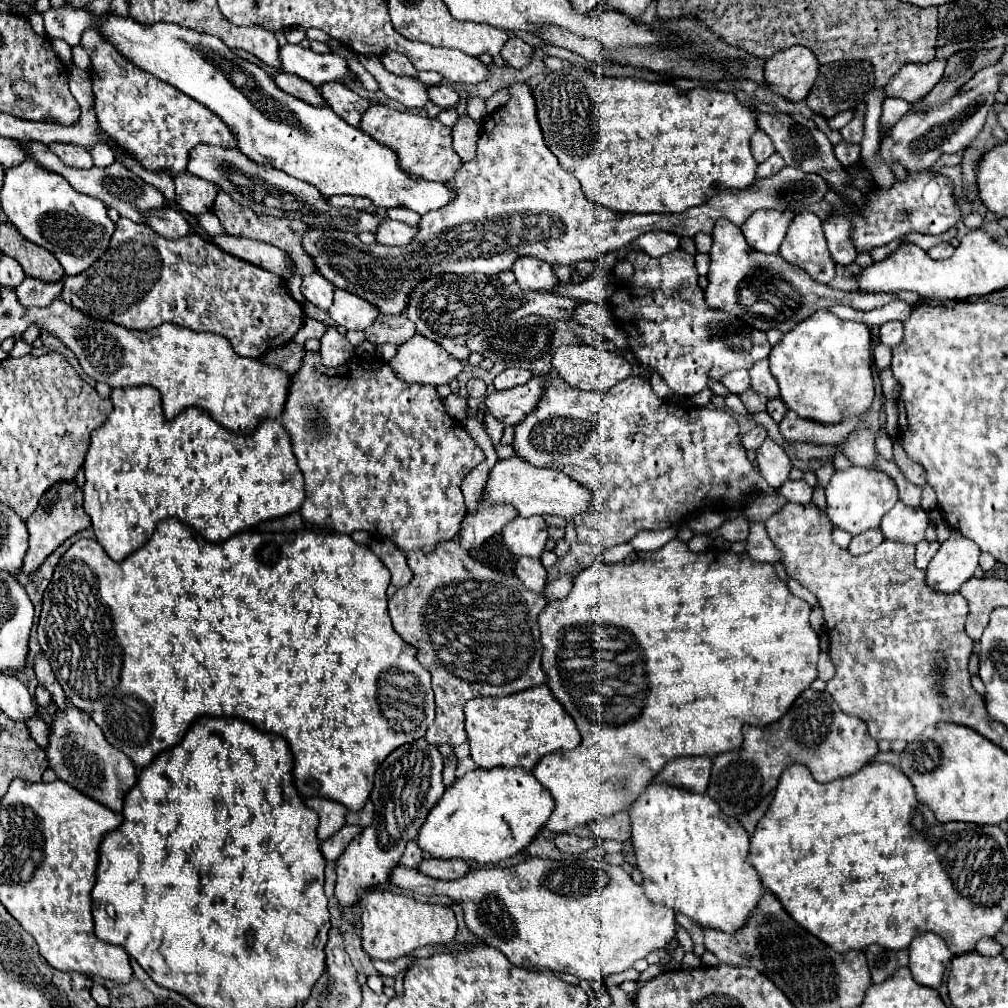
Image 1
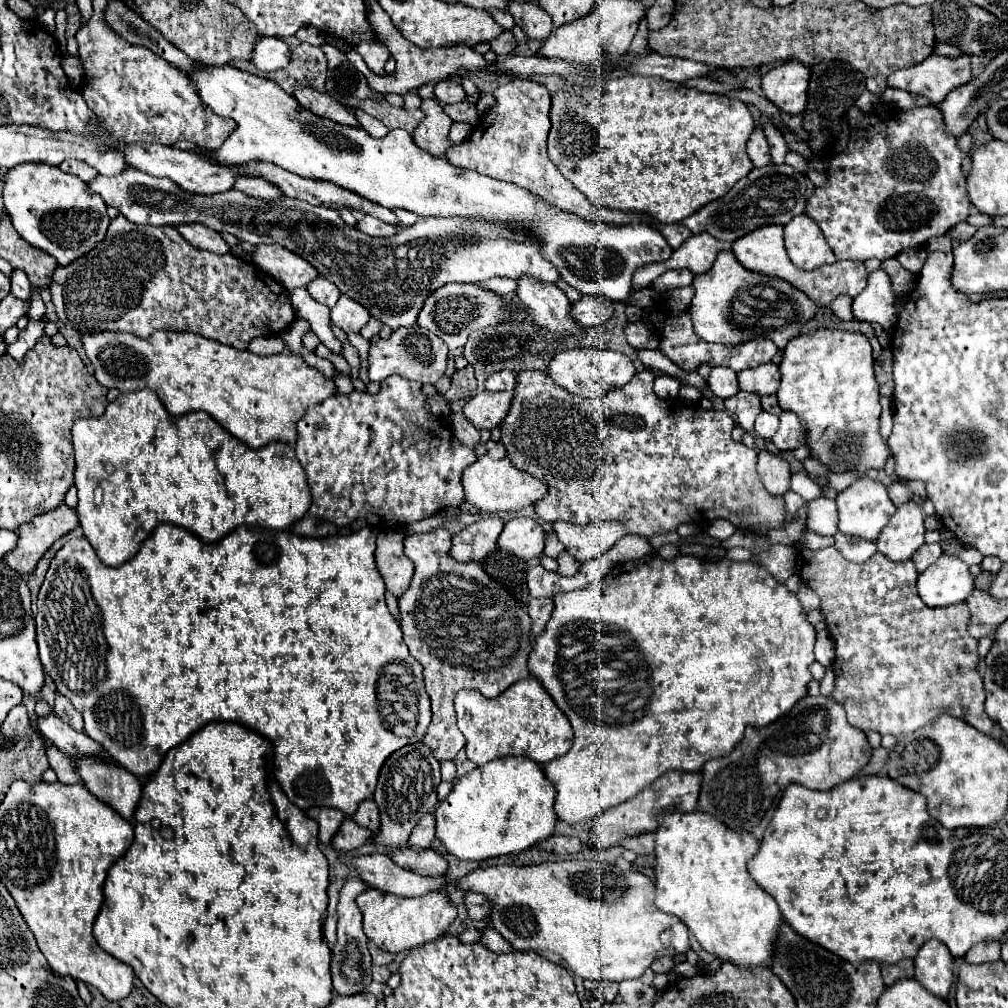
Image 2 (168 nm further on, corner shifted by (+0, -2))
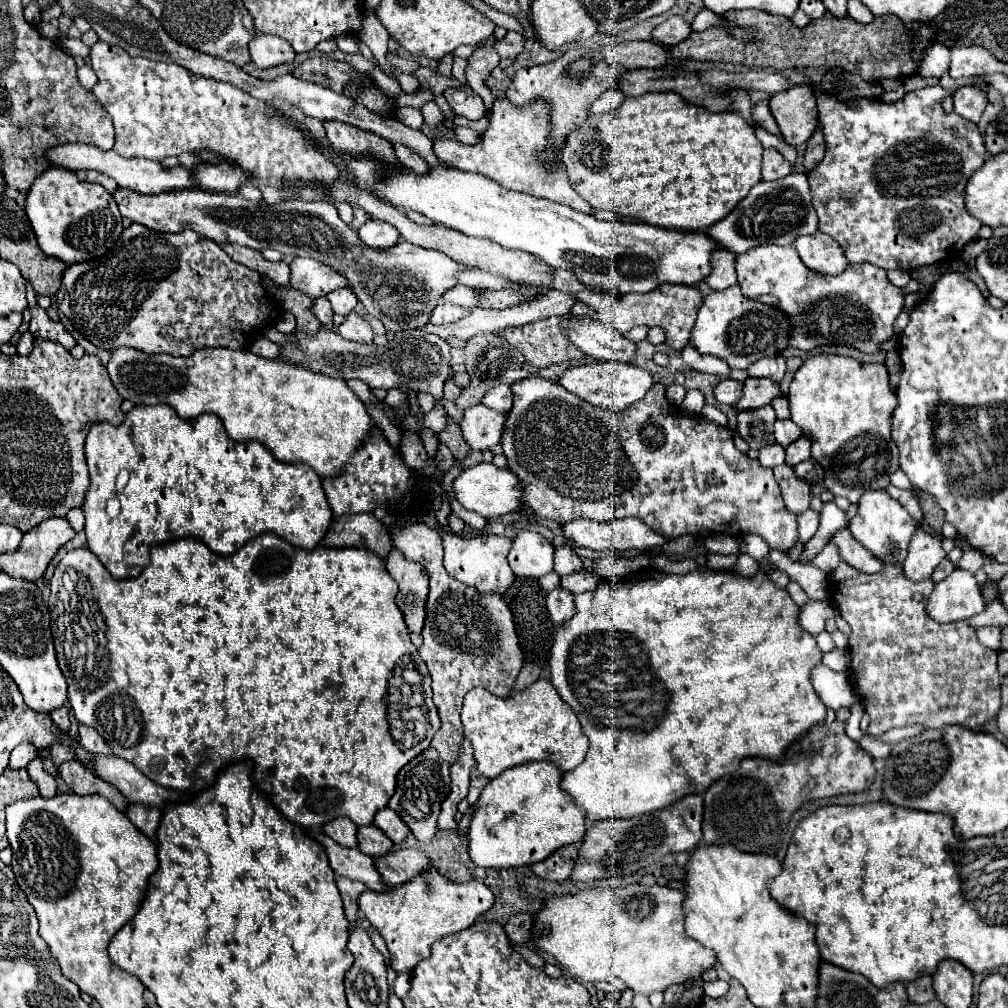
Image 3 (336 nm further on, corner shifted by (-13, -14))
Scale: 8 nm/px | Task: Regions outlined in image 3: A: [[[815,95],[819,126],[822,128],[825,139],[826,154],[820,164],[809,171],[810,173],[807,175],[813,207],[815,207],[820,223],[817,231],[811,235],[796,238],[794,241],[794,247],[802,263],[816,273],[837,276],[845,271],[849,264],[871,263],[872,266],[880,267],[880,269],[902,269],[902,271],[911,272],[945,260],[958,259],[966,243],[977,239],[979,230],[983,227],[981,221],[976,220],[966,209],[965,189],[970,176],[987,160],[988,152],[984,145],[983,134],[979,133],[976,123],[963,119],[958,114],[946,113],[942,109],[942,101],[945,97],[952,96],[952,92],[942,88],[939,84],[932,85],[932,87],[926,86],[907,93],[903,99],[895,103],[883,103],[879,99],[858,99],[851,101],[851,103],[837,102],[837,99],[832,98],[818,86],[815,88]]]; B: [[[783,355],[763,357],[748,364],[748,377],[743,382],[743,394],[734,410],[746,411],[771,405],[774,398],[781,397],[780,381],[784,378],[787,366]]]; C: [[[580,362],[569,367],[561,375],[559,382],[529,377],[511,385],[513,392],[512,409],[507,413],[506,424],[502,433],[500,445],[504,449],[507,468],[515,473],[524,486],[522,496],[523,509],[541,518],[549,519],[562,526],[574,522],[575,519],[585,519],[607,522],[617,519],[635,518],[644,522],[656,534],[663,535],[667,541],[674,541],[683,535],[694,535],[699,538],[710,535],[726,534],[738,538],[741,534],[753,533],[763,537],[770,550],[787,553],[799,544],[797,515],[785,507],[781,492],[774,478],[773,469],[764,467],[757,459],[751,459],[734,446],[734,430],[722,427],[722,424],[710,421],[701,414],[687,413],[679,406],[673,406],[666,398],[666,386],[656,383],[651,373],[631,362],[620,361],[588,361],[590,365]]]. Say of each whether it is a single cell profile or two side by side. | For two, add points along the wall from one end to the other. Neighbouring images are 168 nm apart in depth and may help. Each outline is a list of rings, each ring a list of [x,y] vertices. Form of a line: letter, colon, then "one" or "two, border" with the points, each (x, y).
A: two, border (818, 230), (827, 234), (842, 249), (843, 255), (849, 263)
B: two, border (748, 377), (766, 377), (778, 382)
C: two, border (559, 381), (567, 390), (595, 406), (614, 410), (622, 409), (641, 398), (654, 381)

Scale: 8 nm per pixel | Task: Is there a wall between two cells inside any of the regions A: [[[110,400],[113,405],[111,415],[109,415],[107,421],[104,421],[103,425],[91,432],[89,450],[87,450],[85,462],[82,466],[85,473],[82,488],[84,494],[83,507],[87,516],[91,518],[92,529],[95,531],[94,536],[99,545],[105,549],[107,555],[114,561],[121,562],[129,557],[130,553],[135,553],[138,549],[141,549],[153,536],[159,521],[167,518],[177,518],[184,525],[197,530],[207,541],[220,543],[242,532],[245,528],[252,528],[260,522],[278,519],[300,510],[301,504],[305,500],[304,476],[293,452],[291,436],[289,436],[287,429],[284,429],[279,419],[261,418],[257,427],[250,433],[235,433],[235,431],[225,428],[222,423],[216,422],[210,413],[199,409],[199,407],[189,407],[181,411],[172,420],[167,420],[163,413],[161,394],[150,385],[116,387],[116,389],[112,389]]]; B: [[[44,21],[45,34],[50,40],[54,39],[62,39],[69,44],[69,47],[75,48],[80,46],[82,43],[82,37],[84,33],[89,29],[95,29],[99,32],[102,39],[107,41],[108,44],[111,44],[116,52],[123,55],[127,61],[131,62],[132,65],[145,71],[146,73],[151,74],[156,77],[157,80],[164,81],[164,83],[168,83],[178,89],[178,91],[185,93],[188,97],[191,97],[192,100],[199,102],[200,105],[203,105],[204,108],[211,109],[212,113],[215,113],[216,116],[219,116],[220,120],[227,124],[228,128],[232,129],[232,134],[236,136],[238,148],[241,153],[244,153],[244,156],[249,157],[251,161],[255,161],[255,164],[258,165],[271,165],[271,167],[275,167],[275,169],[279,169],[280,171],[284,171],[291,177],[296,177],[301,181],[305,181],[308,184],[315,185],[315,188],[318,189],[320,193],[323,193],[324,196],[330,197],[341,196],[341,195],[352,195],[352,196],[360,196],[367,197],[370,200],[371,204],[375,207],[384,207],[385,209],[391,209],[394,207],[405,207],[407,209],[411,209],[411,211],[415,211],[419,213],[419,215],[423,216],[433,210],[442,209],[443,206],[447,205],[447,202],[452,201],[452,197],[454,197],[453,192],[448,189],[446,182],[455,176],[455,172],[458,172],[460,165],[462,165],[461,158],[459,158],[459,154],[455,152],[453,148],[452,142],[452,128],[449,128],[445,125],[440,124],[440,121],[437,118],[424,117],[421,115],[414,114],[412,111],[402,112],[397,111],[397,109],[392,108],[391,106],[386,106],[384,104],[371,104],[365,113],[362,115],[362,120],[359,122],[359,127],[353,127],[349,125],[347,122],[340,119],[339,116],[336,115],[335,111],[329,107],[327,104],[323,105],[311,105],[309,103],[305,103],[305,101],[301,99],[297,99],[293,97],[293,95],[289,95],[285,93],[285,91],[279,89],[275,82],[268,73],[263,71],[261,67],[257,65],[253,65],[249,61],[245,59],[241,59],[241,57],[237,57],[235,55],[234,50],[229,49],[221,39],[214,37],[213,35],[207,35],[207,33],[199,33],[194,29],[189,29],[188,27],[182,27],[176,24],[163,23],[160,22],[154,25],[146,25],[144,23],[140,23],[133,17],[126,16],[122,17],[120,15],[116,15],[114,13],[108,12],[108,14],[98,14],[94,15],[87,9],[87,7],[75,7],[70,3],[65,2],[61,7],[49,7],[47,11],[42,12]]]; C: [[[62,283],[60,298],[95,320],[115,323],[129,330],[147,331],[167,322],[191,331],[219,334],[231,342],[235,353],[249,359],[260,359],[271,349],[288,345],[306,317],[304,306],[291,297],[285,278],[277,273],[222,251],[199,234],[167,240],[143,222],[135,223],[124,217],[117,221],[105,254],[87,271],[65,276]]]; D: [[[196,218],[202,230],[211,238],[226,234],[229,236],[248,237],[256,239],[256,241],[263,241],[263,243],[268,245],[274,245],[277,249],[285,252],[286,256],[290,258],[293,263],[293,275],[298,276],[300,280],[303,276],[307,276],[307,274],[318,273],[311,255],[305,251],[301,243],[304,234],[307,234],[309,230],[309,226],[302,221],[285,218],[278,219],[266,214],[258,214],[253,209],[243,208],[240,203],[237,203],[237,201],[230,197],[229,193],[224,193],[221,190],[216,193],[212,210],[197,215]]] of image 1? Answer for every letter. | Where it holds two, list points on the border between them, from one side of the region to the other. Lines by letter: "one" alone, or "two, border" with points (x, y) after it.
A: one
B: two, border (357, 128), (388, 146), (397, 158), (397, 165), (412, 177), (424, 181), (445, 183)
C: one
D: two, border (212, 210), (219, 222), (225, 233)

